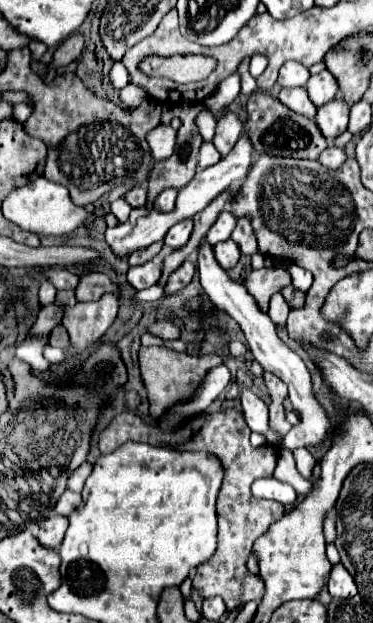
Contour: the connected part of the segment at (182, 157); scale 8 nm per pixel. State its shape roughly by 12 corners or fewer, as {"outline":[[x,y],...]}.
{"outline":[[182,102],[174,154],[152,168],[148,202],[160,190],[184,186],[196,174],[204,142],[196,116],[204,104]]}

